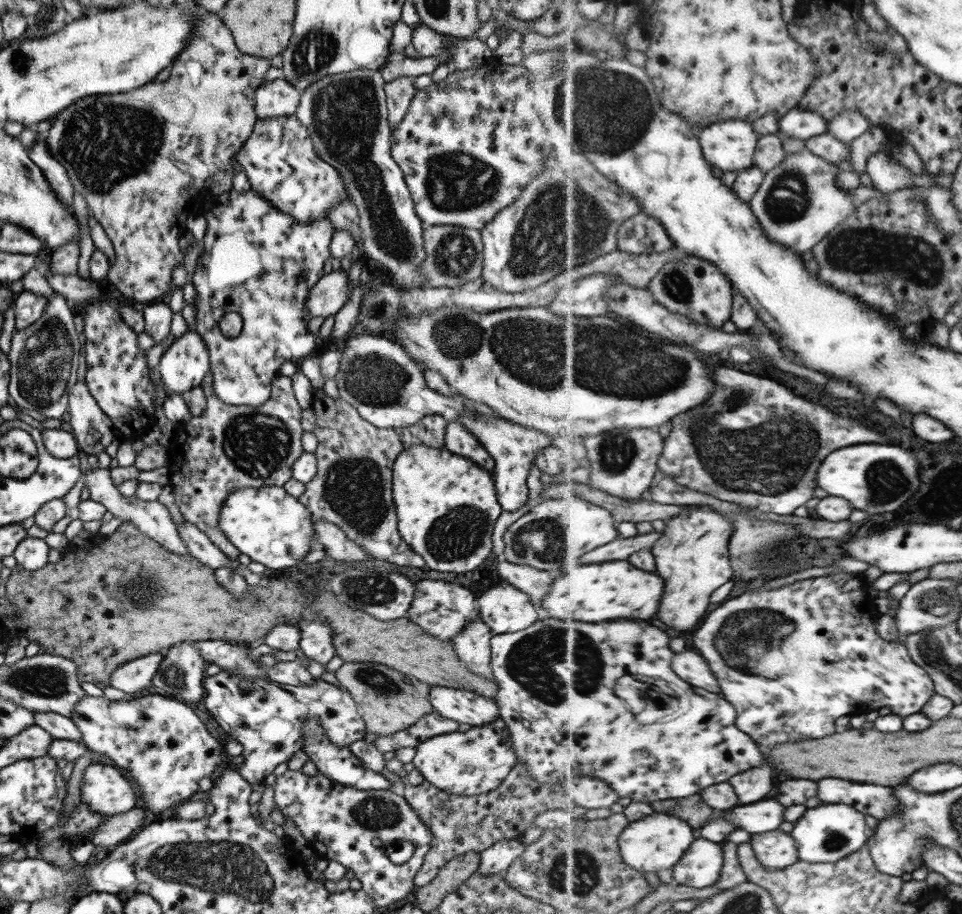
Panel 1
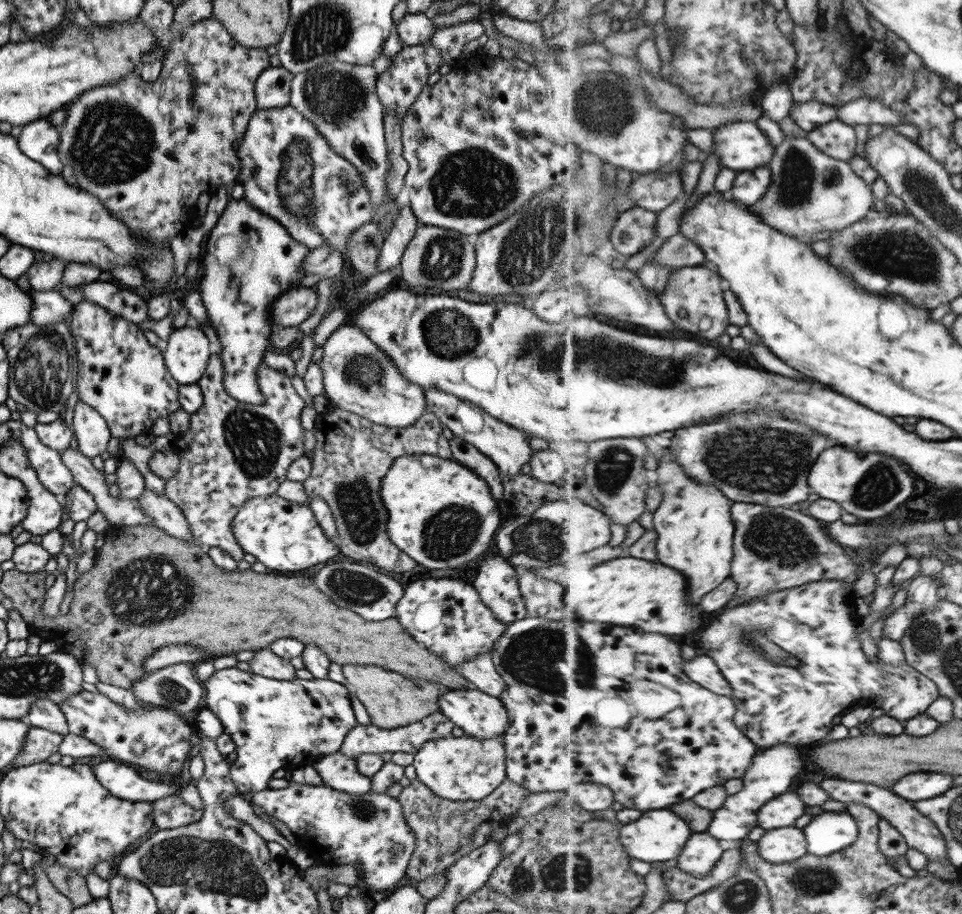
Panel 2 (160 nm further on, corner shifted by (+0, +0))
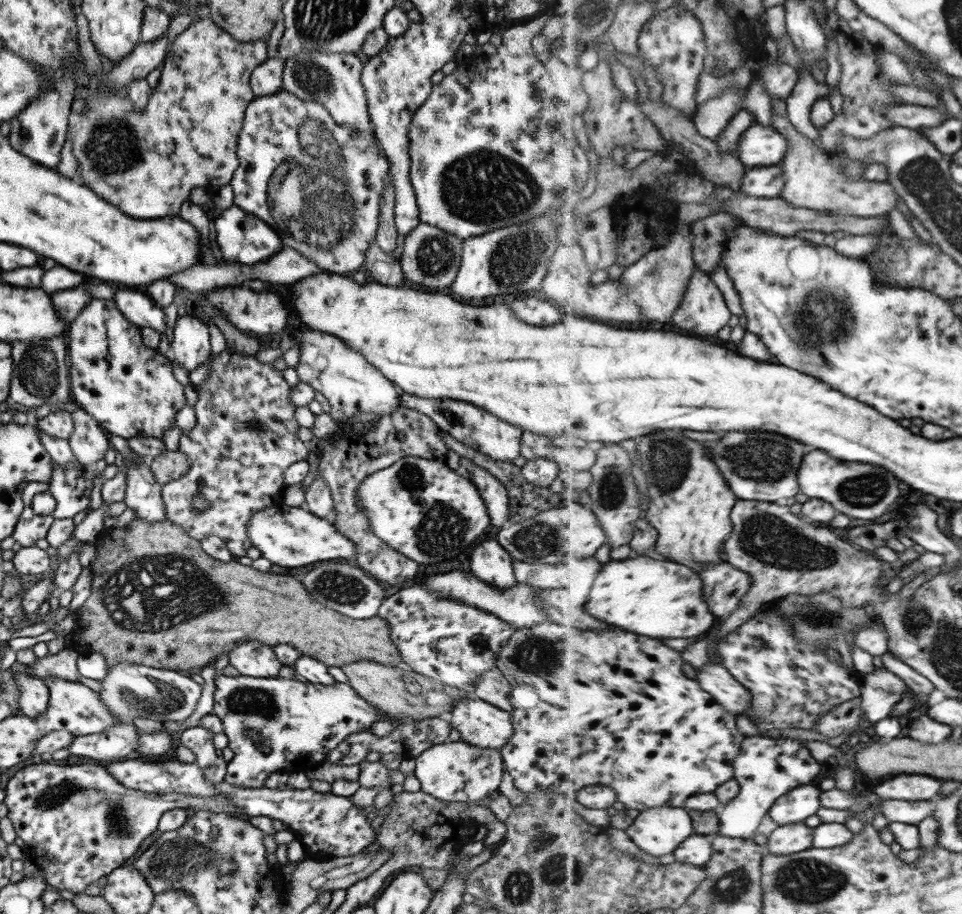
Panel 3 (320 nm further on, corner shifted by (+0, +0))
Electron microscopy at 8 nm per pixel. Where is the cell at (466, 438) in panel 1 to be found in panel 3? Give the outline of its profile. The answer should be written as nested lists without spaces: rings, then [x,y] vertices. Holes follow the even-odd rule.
[[[468,458],[458,460],[460,470],[472,481],[483,501],[491,526],[497,528],[507,525],[510,513],[508,496],[505,487],[480,466],[473,464]]]

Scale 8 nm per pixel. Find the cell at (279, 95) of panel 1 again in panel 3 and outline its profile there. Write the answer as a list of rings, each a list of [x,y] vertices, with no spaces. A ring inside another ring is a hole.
[[[279,58],[265,59],[251,71],[249,85],[253,97],[271,96],[283,90],[283,65]]]

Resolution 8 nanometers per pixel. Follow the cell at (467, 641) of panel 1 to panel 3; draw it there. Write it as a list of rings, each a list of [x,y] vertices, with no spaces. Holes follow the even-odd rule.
[[[487,670],[474,682],[474,693],[477,699],[483,700],[492,706],[499,708],[507,713],[511,713],[508,695],[512,688],[507,679],[499,674],[498,670]]]

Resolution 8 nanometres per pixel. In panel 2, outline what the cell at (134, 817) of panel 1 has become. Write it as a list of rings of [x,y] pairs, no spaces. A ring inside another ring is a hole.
[[[170,794],[152,801],[152,821],[159,830],[179,828],[192,822],[194,808],[185,804],[178,796]]]

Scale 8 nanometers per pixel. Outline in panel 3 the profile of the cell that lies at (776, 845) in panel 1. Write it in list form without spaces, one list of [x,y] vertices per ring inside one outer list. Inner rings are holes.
[[[804,823],[779,825],[769,835],[765,850],[777,856],[789,856],[812,849],[814,840],[814,829]]]

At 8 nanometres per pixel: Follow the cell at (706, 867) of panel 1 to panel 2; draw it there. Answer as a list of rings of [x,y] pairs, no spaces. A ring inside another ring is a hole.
[[[694,832],[677,859],[677,866],[696,877],[704,877],[713,870],[723,854],[721,842],[717,838],[708,832]]]

